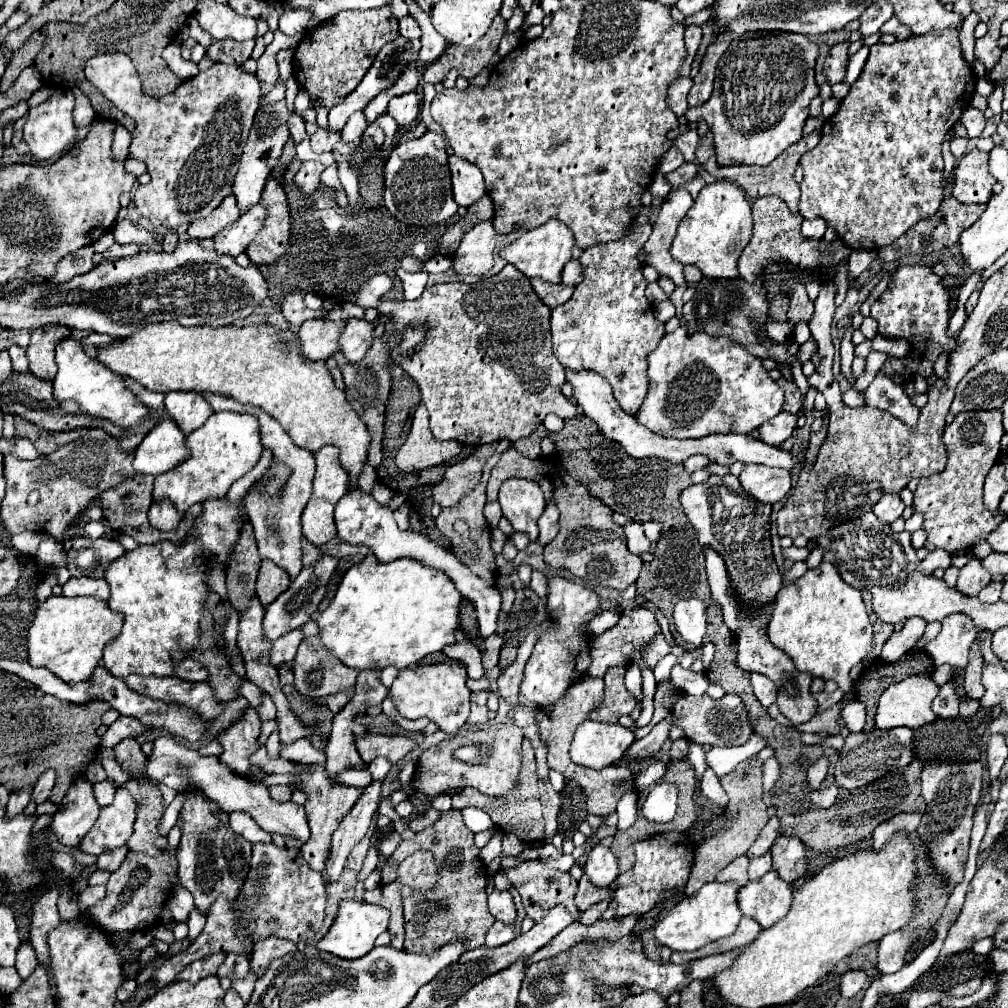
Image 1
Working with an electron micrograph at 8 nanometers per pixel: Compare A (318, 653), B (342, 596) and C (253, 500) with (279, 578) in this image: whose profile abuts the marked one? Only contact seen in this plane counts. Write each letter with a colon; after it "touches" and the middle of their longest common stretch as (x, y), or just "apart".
A: apart
B: apart
C: touches (279, 566)

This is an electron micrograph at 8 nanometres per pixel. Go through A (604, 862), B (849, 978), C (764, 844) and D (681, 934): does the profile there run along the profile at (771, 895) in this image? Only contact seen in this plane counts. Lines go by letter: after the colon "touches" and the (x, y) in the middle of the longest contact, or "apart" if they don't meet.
A: apart
B: apart
C: apart
D: touches (737, 902)

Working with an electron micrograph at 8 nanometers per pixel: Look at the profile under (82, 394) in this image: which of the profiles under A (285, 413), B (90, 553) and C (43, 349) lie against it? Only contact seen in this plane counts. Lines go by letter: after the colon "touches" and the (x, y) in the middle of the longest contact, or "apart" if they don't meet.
A: touches (110, 369)
B: apart
C: touches (54, 355)

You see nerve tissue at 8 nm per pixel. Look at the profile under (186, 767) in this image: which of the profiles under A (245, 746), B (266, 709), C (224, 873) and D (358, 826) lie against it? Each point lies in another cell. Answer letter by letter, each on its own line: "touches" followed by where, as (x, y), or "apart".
A: touches (236, 773)
B: apart
C: touches (208, 798)
D: apart

